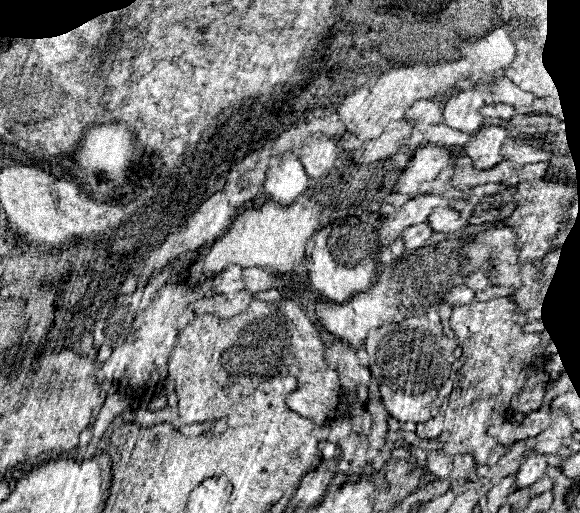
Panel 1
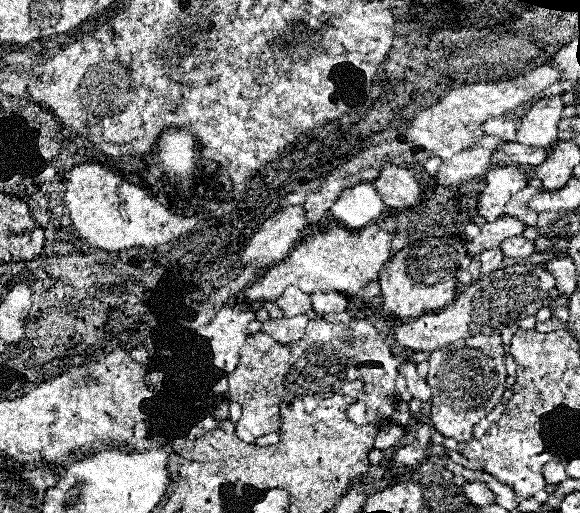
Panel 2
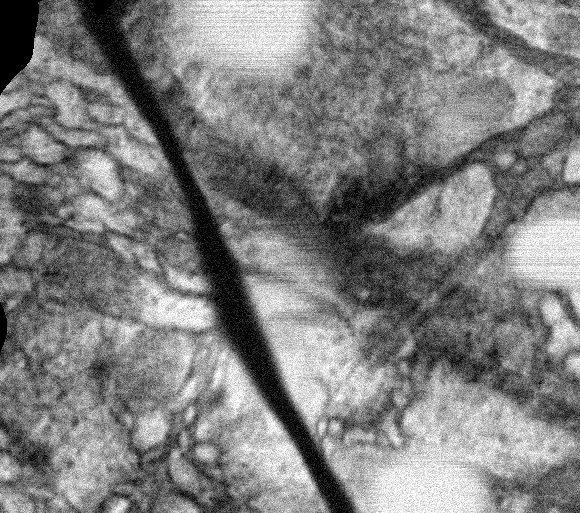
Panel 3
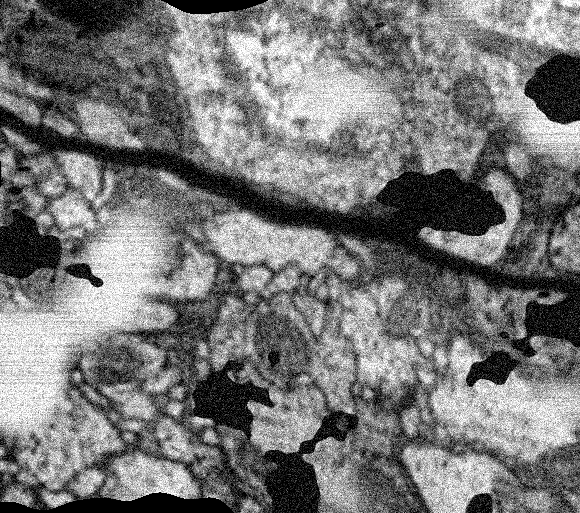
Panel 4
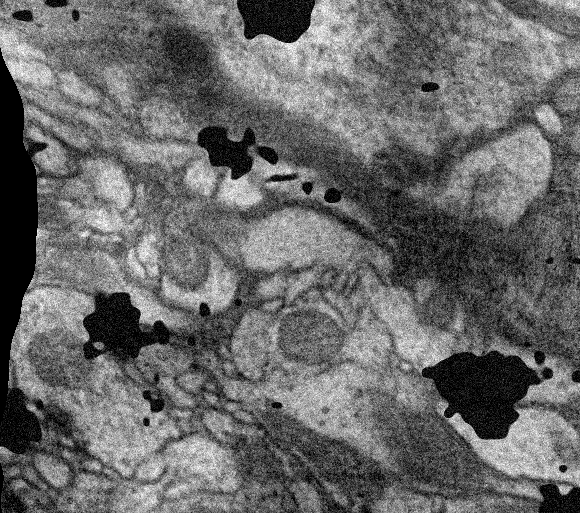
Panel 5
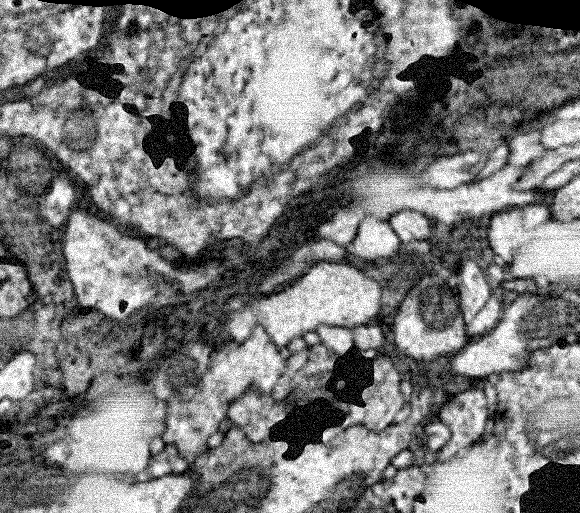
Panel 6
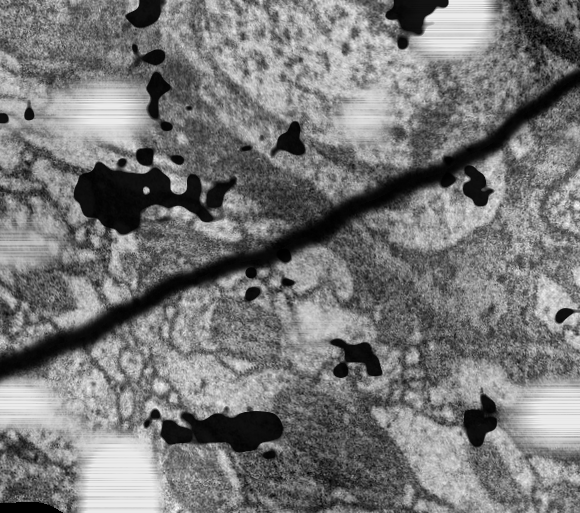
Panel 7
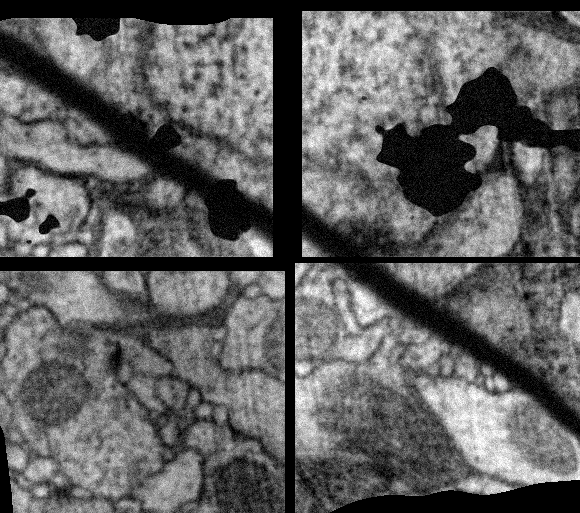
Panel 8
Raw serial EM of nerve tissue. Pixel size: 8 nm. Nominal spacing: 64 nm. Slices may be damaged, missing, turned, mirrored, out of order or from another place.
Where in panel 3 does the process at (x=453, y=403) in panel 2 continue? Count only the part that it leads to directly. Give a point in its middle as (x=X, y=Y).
(x=147, y=371)

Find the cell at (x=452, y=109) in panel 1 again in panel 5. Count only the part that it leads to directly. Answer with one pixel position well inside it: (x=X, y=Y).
(x=43, y=75)

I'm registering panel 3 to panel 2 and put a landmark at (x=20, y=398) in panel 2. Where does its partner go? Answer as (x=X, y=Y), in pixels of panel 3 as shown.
(x=542, y=414)

